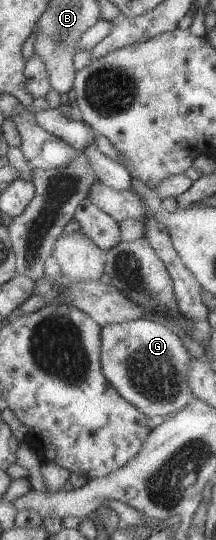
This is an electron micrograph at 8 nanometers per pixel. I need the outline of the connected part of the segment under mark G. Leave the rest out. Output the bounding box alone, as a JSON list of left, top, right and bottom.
[102,319,195,417]

